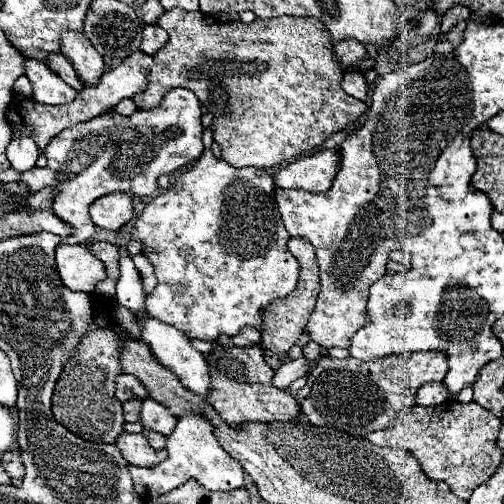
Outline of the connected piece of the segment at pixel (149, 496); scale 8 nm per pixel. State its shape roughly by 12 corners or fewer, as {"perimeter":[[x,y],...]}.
{"perimeter":[[203,414],[179,416],[151,468],[129,468],[147,502],[195,478],[241,488],[245,470]]}

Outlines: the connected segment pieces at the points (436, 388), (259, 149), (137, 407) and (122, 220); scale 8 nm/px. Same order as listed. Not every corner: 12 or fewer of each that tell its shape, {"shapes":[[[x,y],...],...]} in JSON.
{"shapes":[[[441,382],[423,384],[417,392],[419,406],[437,406],[447,400]],[[171,8],[137,108],[193,90],[235,168],[365,114],[323,24]],[[139,400],[123,404],[127,422],[137,422],[141,412]],[[107,194],[91,204],[93,224],[119,230],[135,214],[133,196]]]}

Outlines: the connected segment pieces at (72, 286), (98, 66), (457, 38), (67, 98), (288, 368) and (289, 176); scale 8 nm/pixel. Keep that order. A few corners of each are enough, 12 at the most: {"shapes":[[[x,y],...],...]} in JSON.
{"shapes":[[[61,244],[57,272],[69,290],[107,278],[87,244]],[[63,32],[61,54],[95,86],[105,72],[85,34]],[[465,22],[451,32],[439,34],[439,40],[459,46],[465,32]],[[25,60],[33,98],[71,104],[69,84],[39,60]],[[291,360],[275,372],[273,384],[289,388],[295,378],[305,376],[311,360]],[[321,150],[285,166],[279,188],[327,192],[341,156]]]}

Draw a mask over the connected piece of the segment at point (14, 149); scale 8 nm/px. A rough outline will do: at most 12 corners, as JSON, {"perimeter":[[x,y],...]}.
{"perimeter":[[33,136],[13,138],[7,158],[17,172],[35,168]]}

